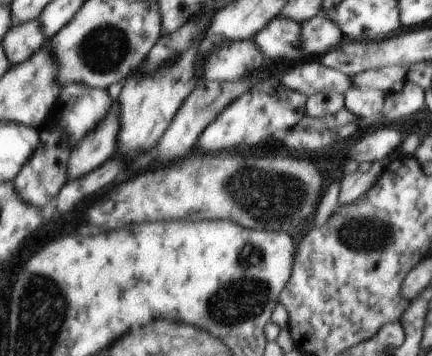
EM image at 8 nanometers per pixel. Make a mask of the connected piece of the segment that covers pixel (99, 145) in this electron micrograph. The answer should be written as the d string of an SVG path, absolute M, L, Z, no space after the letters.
M114 101L108 118L98 128L72 148L68 160L68 181L92 174L104 163L116 157L116 141L120 133L121 106Z

